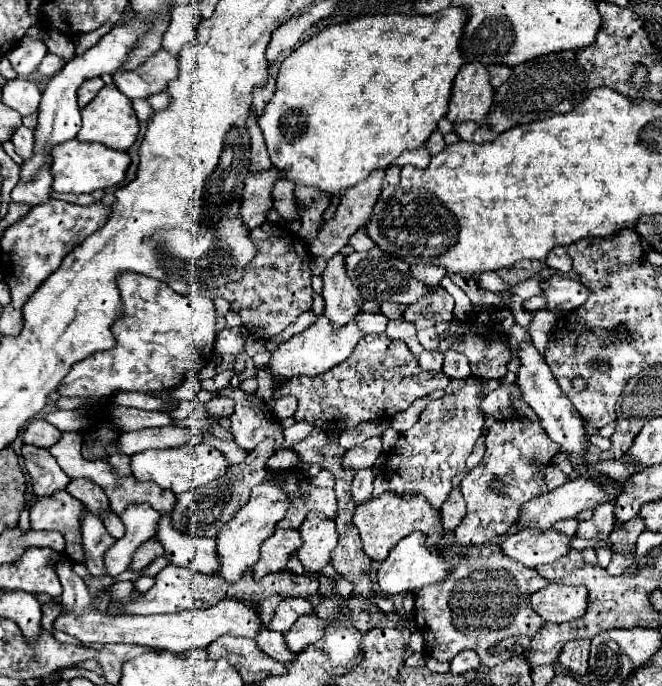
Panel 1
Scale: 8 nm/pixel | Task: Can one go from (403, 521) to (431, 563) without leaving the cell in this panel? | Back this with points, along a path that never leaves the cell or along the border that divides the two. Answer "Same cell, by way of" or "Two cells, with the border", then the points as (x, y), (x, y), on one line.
Two cells, with the border (382, 562), (386, 560), (389, 552), (402, 539), (415, 532), (422, 532), (425, 535), (425, 544), (427, 546), (438, 547)

